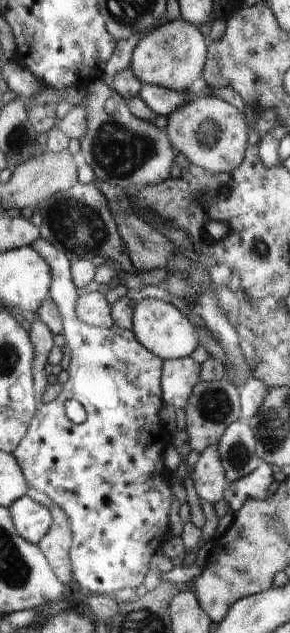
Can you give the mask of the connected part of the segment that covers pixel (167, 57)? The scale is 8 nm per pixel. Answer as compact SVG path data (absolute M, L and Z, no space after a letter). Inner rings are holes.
M179 17L146 32L132 53L130 68L142 85L158 85L187 93L187 89L191 89L191 85L195 85L195 81L199 81L201 73L204 73L203 65L207 65L205 59L208 59L205 51L208 49L199 29Z

